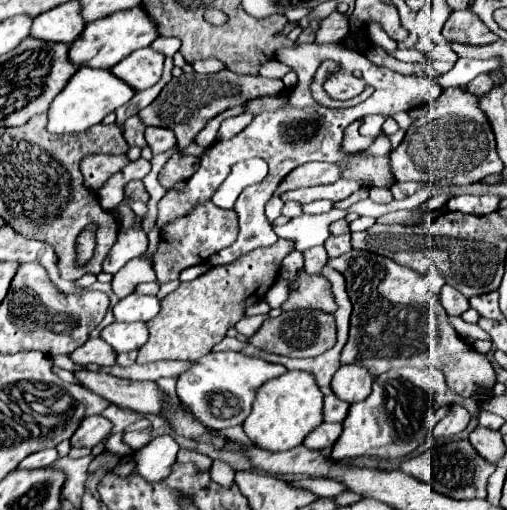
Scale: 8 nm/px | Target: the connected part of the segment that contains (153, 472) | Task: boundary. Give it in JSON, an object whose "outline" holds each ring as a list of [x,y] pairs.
{"outline":[[[170,436],[154,438],[146,448],[134,454],[138,464],[138,474],[148,482],[162,482],[170,476],[172,466],[176,464],[178,444]]]}

